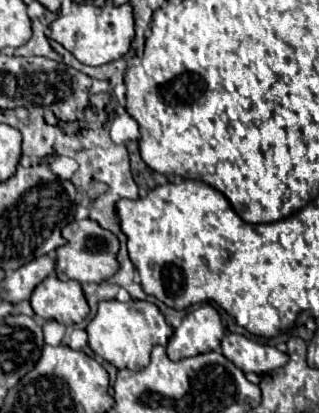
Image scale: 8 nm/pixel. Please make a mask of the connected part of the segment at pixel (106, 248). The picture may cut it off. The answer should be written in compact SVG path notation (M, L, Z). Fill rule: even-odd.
M83 219L83 221L71 221L61 235L67 239L63 247L55 251L55 271L61 281L75 279L79 283L89 281L89 283L101 283L109 279L117 271L117 259L115 253L119 251L119 241L113 233L101 229L95 221Z

